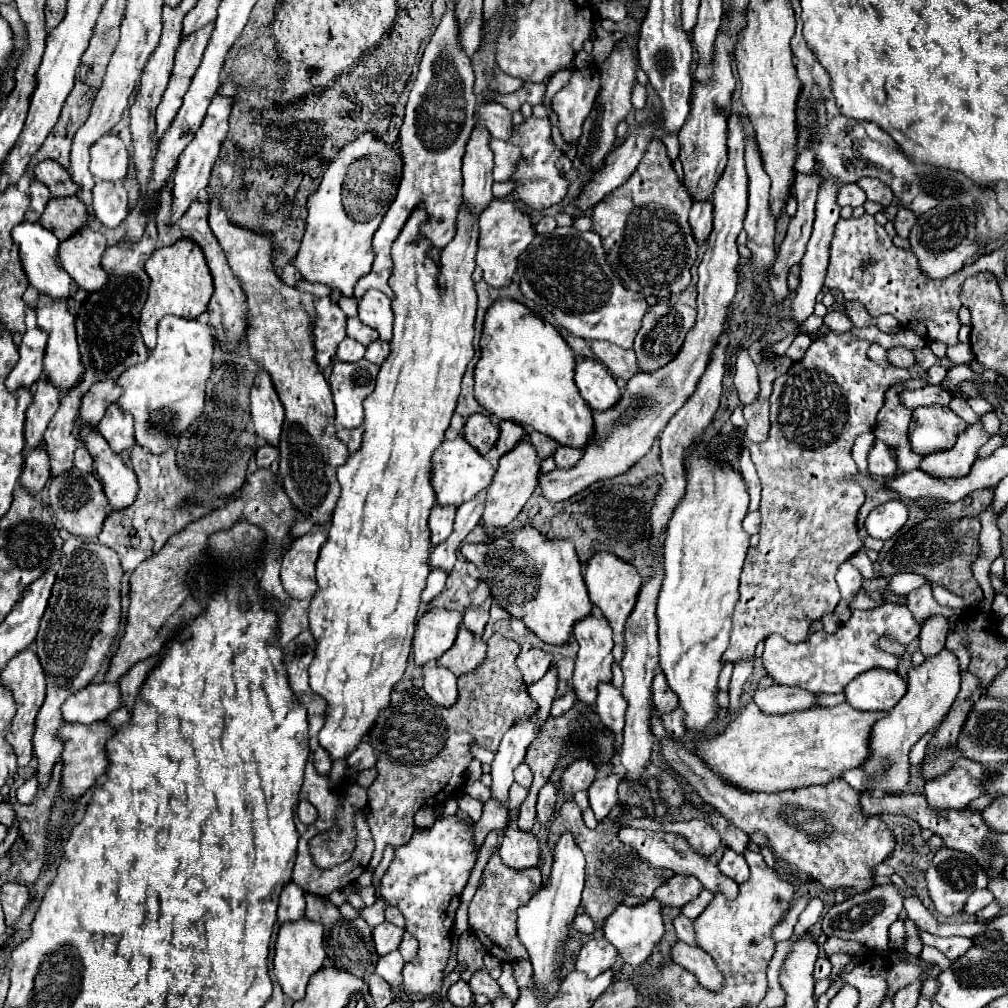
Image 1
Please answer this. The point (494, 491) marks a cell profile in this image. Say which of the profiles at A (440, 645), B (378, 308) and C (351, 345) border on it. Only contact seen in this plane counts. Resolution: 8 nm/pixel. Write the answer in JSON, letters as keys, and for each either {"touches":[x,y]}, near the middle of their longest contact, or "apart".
{"A":"apart","B":"apart","C":"apart"}

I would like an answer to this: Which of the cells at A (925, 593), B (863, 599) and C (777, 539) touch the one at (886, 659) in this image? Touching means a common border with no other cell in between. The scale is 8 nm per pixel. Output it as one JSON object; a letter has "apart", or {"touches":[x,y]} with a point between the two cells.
{"A":{"touches":[913,616]},"B":{"touches":[870,609]},"C":{"touches":[785,638]}}

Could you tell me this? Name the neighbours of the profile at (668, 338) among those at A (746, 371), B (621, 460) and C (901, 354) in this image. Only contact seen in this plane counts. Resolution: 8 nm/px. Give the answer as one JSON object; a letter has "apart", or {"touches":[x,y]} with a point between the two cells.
{"A":"apart","B":{"touches":[679,348]},"C":"apart"}

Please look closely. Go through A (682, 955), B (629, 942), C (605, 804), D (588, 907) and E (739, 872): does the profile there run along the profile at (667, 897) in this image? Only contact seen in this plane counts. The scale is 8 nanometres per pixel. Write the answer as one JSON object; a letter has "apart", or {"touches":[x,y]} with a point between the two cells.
{"A":"apart","B":{"touches":[658,900]},"C":"apart","D":{"touches":[662,885]},"E":"apart"}

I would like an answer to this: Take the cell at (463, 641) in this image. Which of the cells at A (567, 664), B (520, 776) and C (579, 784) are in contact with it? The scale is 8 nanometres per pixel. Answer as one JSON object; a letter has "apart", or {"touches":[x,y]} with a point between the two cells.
{"A":"apart","B":"apart","C":"apart"}

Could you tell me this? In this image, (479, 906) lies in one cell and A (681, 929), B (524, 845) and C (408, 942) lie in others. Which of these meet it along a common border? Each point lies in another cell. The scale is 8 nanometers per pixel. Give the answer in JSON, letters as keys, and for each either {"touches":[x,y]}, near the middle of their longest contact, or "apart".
{"A":"apart","B":{"touches":[512,867]},"C":"apart"}

